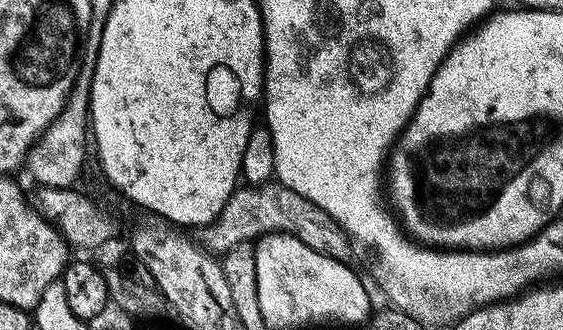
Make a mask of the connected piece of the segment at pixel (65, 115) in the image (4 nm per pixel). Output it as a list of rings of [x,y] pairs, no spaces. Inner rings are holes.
[[[78,74],[63,109],[55,117],[55,121],[51,121],[48,129],[33,142],[33,148],[25,154],[24,166],[29,167],[30,173],[38,179],[38,184],[41,187],[73,187],[76,184],[76,179],[81,175],[81,170],[85,167],[85,143],[87,147],[87,140],[91,135],[89,126],[89,86],[92,80],[92,74]]]

